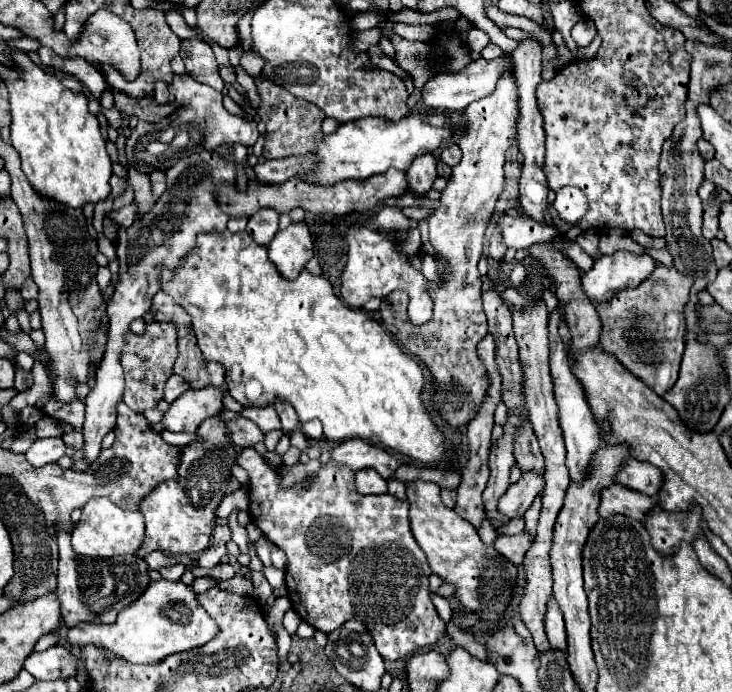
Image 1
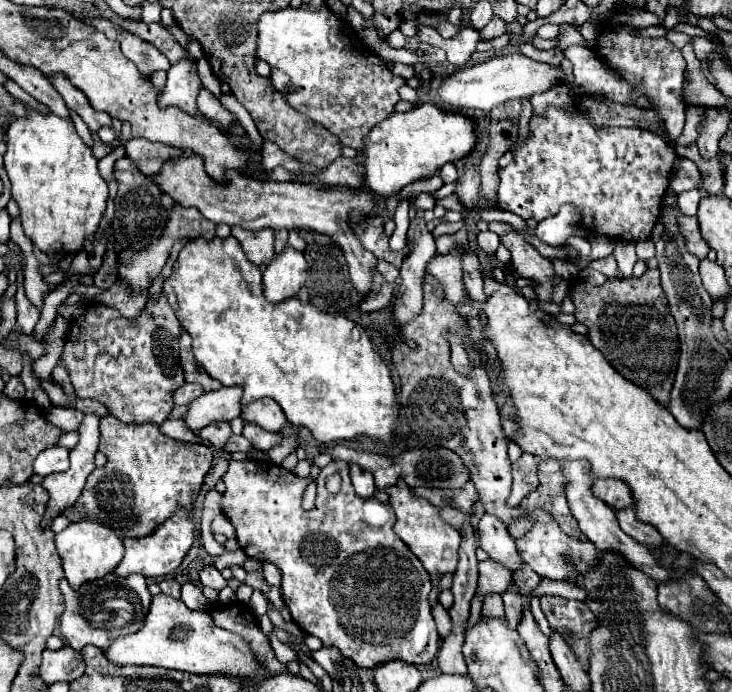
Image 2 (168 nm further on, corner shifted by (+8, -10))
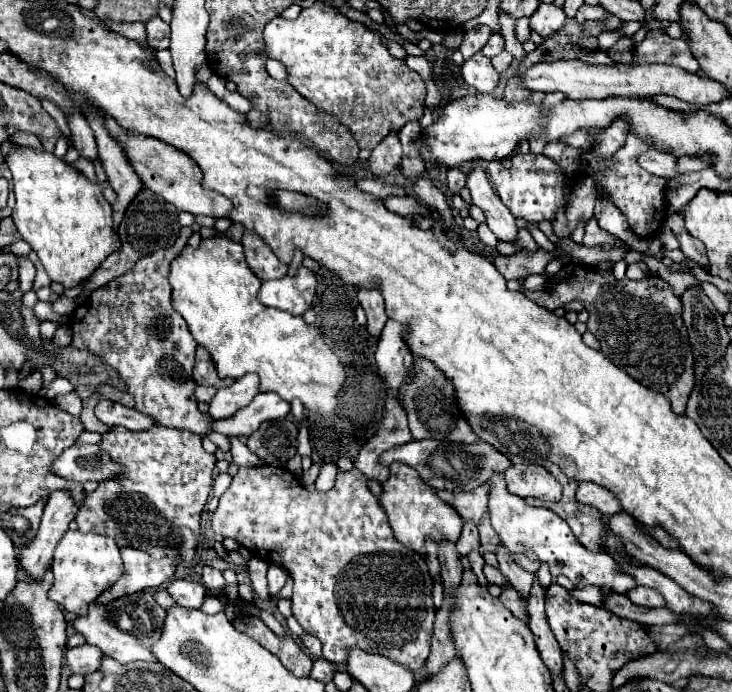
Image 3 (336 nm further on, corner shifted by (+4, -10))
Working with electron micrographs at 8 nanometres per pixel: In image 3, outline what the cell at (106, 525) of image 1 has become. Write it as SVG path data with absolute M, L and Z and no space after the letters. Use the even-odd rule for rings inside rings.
M66 531L60 539L54 561L52 561L54 583L48 591L48 597L56 601L64 611L80 617L88 613L88 605L98 599L104 589L110 589L118 577L124 573L120 549L116 547L114 539L96 533L80 533L80 531Z

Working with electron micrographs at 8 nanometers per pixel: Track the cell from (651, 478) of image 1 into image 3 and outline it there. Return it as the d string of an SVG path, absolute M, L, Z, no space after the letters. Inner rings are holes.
M582 481L578 485L578 489L576 489L576 501L582 503L582 505L590 505L590 507L598 509L606 517L622 511L620 503L616 503L616 497L608 489L600 487L596 483L588 483L588 481Z

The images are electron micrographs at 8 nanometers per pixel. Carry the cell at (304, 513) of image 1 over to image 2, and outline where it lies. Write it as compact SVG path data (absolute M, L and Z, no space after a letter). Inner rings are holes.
M230 461L230 467L226 471L226 475L222 477L224 483L226 483L226 493L222 495L222 509L224 513L228 515L230 523L234 525L236 529L236 537L238 537L238 543L240 547L246 551L248 557L252 559L258 559L258 561L270 561L274 563L280 571L282 571L282 599L294 619L294 623L308 635L314 635L318 639L322 639L324 645L334 645L334 647L340 647L340 651L344 651L344 655L348 655L348 659L352 659L356 665L360 667L366 667L366 669L374 669L382 663L388 663L392 659L400 659L400 661L406 661L406 663L414 663L414 665L420 665L420 663L430 663L438 649L440 649L440 635L436 631L436 623L434 623L434 617L432 617L432 611L430 611L430 603L428 603L428 593L432 591L432 585L430 585L430 575L424 571L422 563L416 559L416 555L412 555L412 551L400 541L400 537L394 533L394 511L388 503L380 503L376 499L360 499L356 497L354 493L354 487L350 483L350 477L348 477L348 465L344 463L328 463L316 477L316 485L318 485L318 499L316 499L316 505L314 509L310 511L304 511L300 501L302 501L302 493L306 489L306 485L310 483L310 479L300 479L296 477L294 473L286 471L284 467L276 465L276 463L270 463L270 461ZM332 473L338 473L342 477L342 489L340 493L336 495L330 495L324 487L324 481L328 475Z

